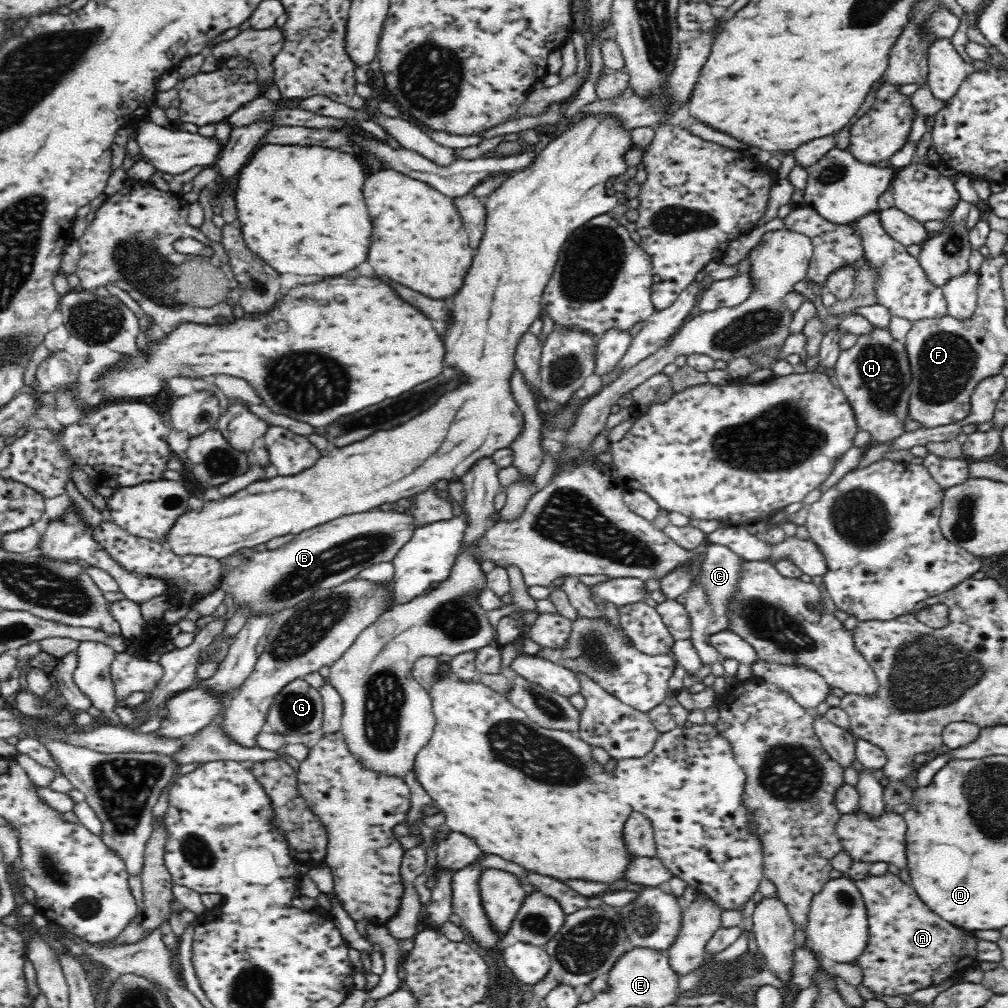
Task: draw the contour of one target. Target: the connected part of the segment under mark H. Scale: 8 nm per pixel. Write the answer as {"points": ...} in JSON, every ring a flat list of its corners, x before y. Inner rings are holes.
{"points":[[875,328,870,336,859,336,858,340,851,348,839,350,840,354,835,364,834,381,835,385,846,397,854,418,856,418,856,427,858,431,870,435,870,445,886,444,901,436,906,430,906,422,909,416,909,400,911,390,909,384,911,381,911,370,903,342,895,340,890,330,887,328]]}

